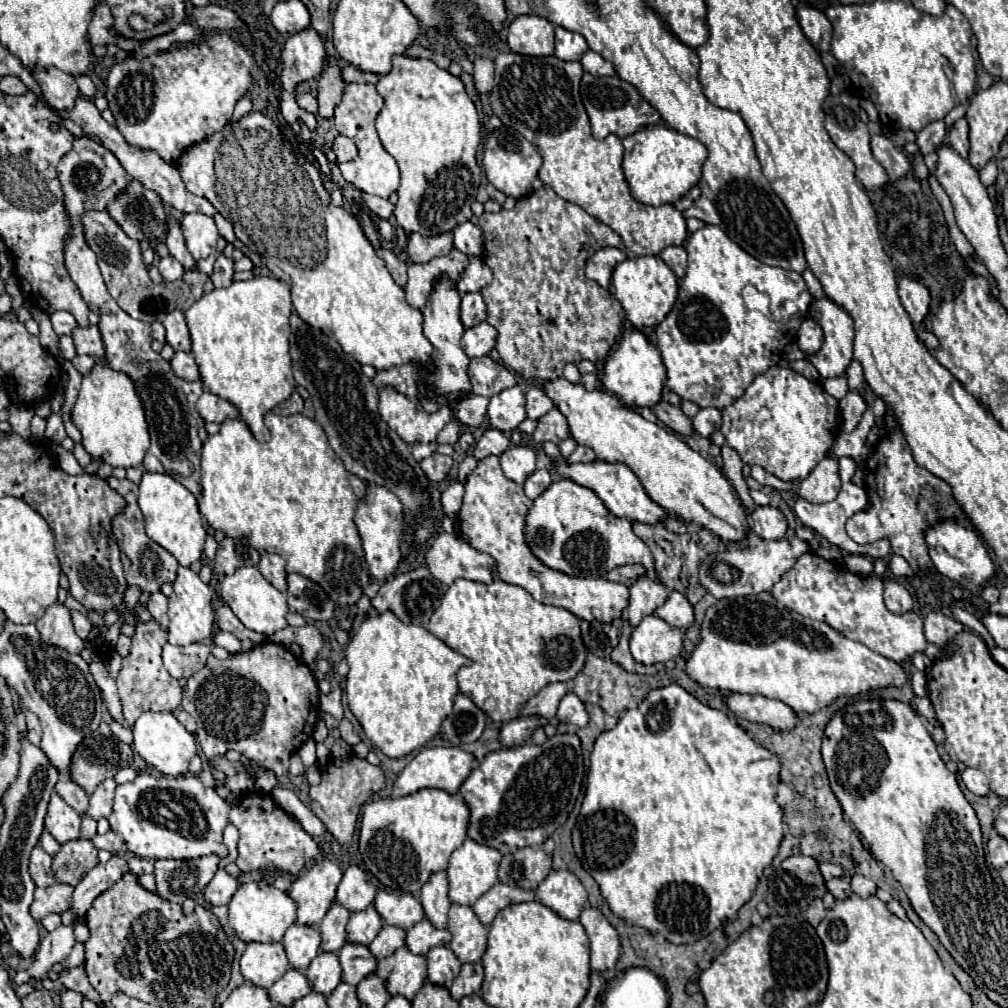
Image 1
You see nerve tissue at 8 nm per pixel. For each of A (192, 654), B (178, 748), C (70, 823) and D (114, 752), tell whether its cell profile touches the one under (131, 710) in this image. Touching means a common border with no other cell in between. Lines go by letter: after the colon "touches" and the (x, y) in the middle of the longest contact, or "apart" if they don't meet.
A: touches (165, 667)
B: touches (151, 710)
C: apart
D: apart

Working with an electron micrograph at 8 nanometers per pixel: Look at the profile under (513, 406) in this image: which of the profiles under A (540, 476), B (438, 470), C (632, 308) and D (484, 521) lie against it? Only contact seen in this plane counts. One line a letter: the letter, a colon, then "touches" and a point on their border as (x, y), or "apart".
A: apart
B: apart
C: apart
D: apart

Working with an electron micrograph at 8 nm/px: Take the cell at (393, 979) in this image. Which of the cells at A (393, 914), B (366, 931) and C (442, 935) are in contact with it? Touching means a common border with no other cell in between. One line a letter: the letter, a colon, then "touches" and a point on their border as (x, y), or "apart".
A: apart
B: apart
C: touches (413, 952)

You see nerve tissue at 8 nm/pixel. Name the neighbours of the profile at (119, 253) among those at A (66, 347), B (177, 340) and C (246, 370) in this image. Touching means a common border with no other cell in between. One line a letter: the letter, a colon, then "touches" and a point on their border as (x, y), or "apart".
A: apart
B: touches (172, 310)
C: touches (194, 302)

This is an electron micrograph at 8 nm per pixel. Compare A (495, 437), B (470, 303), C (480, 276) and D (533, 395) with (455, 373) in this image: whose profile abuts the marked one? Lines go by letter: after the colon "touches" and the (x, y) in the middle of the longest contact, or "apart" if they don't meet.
A: apart
B: touches (459, 312)
C: touches (457, 288)
D: apart

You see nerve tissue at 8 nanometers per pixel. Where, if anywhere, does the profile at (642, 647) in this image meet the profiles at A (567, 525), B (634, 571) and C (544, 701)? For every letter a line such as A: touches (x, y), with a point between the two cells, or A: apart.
A: apart
B: apart
C: apart

